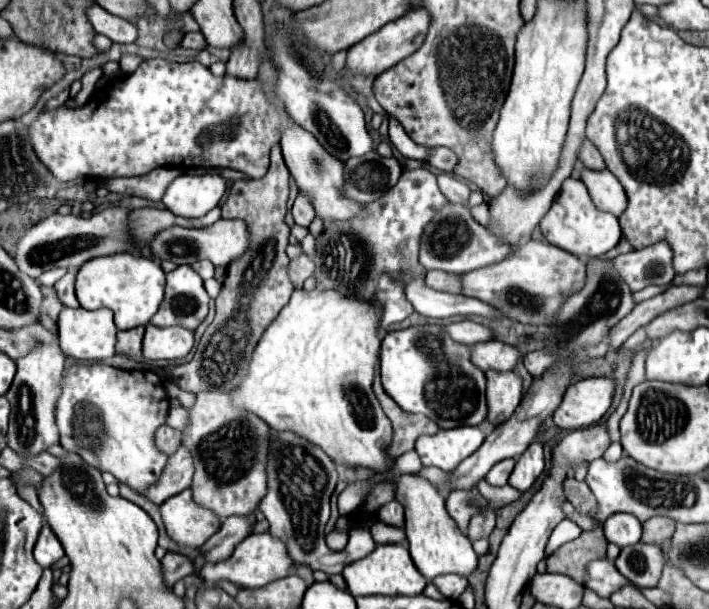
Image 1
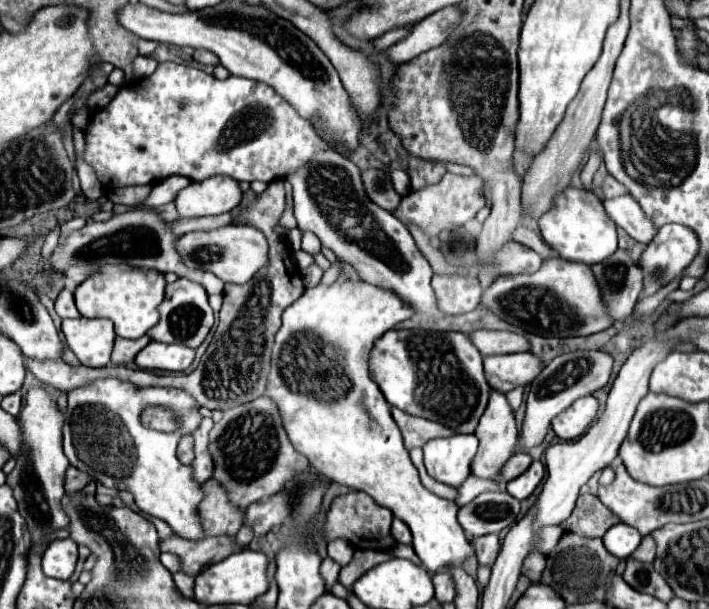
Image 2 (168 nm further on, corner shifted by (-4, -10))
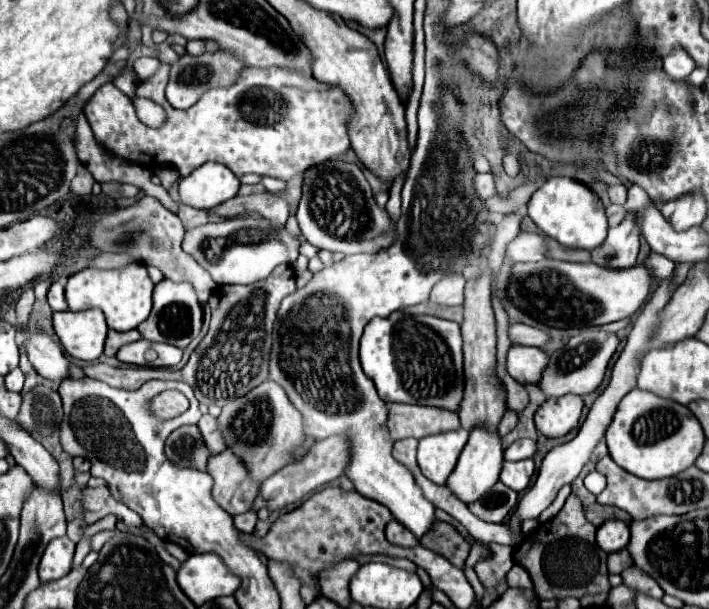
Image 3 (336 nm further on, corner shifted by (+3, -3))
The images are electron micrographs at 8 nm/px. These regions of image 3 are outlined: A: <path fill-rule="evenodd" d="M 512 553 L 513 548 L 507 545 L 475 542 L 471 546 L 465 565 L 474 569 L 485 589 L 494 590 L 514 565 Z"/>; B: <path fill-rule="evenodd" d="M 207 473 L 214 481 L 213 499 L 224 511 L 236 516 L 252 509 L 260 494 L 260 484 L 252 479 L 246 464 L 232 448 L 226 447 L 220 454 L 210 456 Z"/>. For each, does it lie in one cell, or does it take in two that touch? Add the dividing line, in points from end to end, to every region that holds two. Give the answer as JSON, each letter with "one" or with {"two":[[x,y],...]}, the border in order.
{"A":{"two":[[488,544],[487,547],[490,554],[486,555],[472,567]]},"B":"one"}

